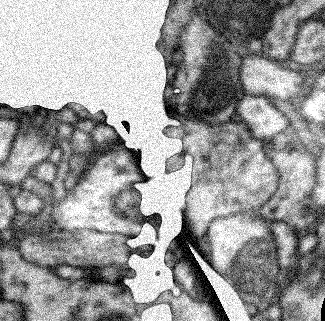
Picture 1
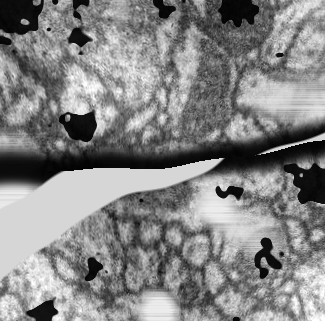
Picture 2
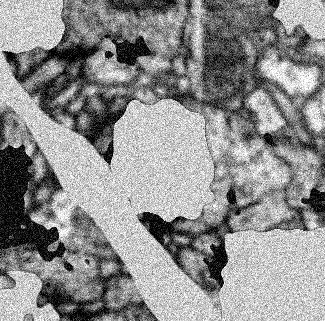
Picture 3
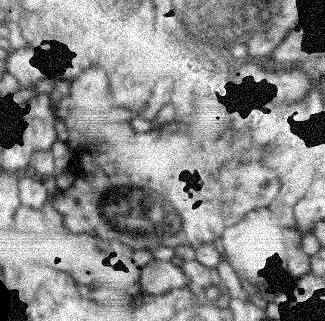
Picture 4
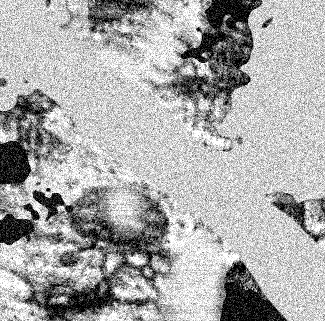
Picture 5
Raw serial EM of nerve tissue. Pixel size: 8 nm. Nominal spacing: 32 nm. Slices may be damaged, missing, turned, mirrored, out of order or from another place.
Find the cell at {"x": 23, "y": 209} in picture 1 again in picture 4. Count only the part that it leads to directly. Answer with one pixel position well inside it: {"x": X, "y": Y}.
{"x": 33, "y": 194}

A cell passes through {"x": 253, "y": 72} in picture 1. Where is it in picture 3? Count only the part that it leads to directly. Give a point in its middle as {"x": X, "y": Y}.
{"x": 273, "y": 65}

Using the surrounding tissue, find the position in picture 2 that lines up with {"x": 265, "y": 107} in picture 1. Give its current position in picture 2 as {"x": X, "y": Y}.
{"x": 252, "y": 127}

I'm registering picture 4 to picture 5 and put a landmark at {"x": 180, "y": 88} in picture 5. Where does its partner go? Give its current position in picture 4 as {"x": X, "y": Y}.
{"x": 156, "y": 133}

